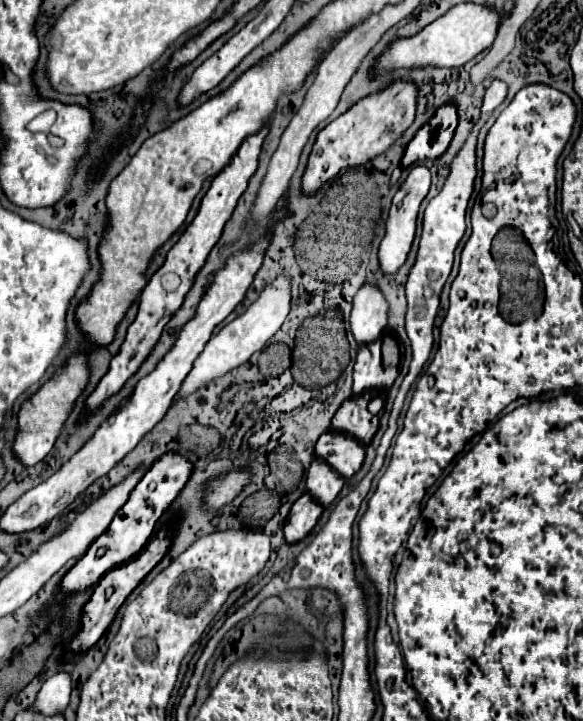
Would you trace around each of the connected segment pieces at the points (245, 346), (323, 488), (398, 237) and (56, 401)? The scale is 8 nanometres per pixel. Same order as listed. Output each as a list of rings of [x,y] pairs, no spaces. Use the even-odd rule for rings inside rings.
[[[278,277],[276,281],[272,281],[260,293],[260,297],[246,309],[246,313],[242,313],[240,317],[236,317],[234,321],[230,321],[228,325],[224,325],[218,331],[218,335],[212,335],[212,339],[206,343],[204,351],[194,361],[192,371],[184,379],[184,383],[182,383],[182,387],[180,387],[180,391],[178,391],[176,397],[178,399],[186,399],[194,391],[206,387],[214,379],[220,379],[226,373],[230,373],[232,369],[236,369],[242,363],[246,363],[282,327],[288,311],[290,311],[290,279],[288,277]]]
[[[318,459],[312,461],[308,469],[306,489],[314,501],[328,507],[342,491],[342,485],[344,485],[344,479],[338,477],[338,473],[334,473],[324,461],[318,461]]]
[[[420,165],[420,167],[414,167],[410,171],[408,179],[402,183],[398,193],[394,195],[392,207],[390,207],[390,215],[388,215],[388,221],[386,221],[386,235],[384,235],[384,239],[380,243],[380,251],[378,251],[382,273],[394,275],[406,263],[408,251],[410,251],[414,235],[416,235],[418,209],[420,209],[420,203],[424,201],[424,197],[428,195],[428,189],[430,189],[430,171],[424,165]]]
[[[78,355],[68,359],[66,367],[60,369],[54,379],[50,379],[48,383],[44,383],[44,387],[30,399],[30,403],[24,403],[20,413],[18,413],[18,425],[20,425],[20,433],[14,441],[14,453],[16,457],[24,463],[24,465],[36,465],[40,463],[48,451],[52,449],[56,437],[60,435],[60,427],[66,421],[68,413],[74,407],[76,397],[82,393],[82,389],[88,383],[88,365],[86,365],[86,357]]]

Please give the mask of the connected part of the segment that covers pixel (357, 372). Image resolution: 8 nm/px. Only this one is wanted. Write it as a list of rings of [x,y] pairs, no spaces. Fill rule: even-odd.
[[[376,341],[366,349],[358,349],[356,365],[354,365],[354,395],[364,395],[366,391],[390,389],[394,383],[392,371],[382,367],[382,343]]]

